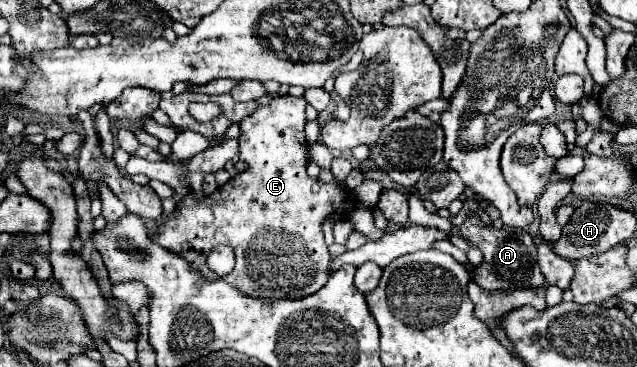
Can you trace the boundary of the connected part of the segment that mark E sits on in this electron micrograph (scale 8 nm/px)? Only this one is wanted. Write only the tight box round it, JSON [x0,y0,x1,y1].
[152,96,354,298]

